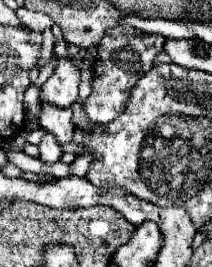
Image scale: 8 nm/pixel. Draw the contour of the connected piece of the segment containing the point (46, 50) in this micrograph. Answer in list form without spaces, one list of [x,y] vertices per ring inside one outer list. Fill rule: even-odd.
[[[45,31],[45,33],[43,33],[43,45],[41,45],[39,65],[43,65],[45,61],[49,61],[51,55],[53,55],[53,33],[51,33],[51,31]]]

